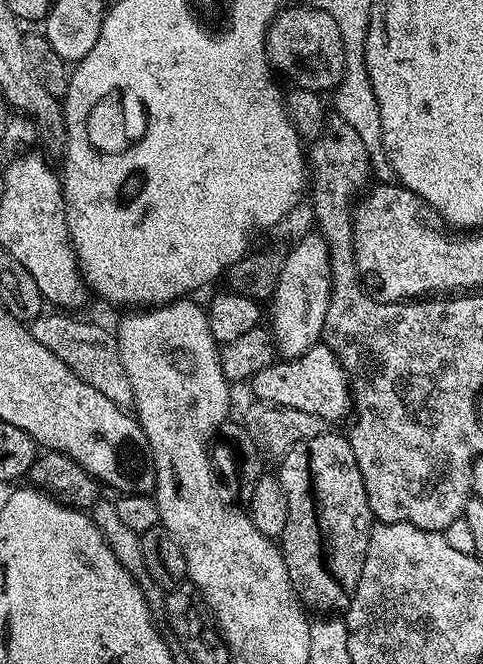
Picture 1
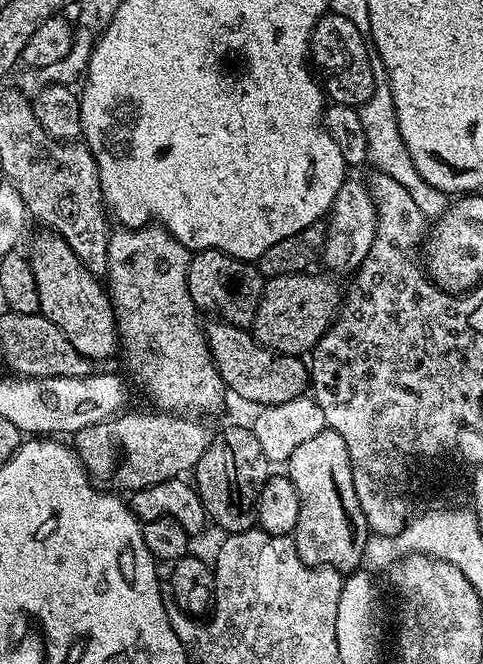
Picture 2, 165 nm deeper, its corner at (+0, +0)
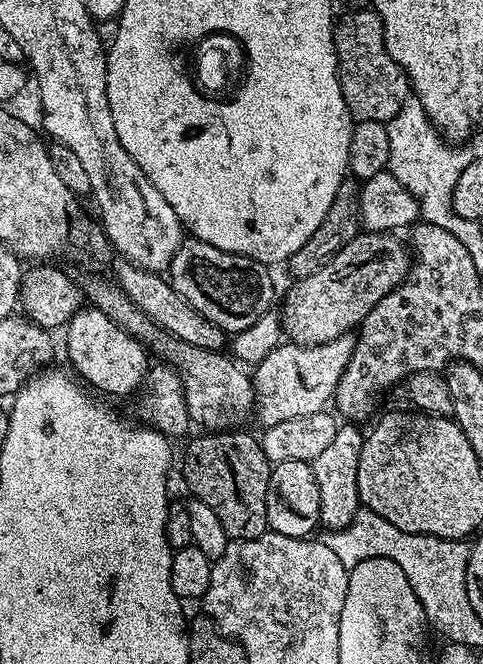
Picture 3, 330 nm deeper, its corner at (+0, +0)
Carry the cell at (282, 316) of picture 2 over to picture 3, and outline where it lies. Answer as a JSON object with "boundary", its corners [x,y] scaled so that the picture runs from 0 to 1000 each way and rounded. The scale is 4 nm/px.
{"boundary":[[[749,346],[667,407],[654,408],[640,416],[623,416],[611,423],[613,429],[588,446],[588,465],[578,465],[576,474],[584,489],[584,500],[607,518],[631,518],[634,521],[658,521],[667,515],[687,515],[692,509],[723,505],[731,497],[743,495],[747,485],[816,437],[836,417],[845,414],[849,402],[849,380],[826,361],[826,354],[801,349],[764,349]]]}

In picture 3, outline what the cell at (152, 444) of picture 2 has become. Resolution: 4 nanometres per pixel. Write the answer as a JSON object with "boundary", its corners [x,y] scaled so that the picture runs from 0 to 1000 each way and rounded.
{"boundary":[[[729,503],[702,506],[687,515],[667,515],[658,521],[582,515],[567,527],[559,527],[559,533],[545,536],[528,550],[530,560],[520,562],[522,578],[530,584],[526,620],[530,627],[538,625],[545,643],[553,646],[592,631],[621,630],[627,625],[673,619],[696,595],[696,583],[725,545],[725,533],[733,533],[735,520],[737,509]]]}

